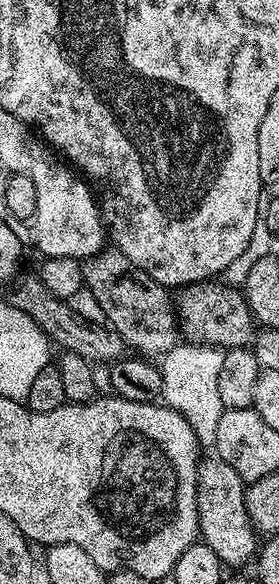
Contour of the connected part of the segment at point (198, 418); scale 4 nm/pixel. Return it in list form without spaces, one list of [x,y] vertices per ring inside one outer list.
[[[200,343],[178,344],[163,358],[160,367],[163,372],[163,392],[165,405],[178,410],[194,428],[201,447],[210,448],[217,440],[218,423],[225,409],[218,395],[218,373],[222,368],[224,351],[215,346]]]

